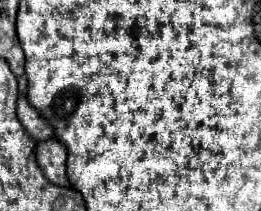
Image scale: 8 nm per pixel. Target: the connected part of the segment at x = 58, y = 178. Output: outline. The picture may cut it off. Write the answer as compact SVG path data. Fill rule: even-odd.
M41 140L35 144L35 158L45 174L45 178L57 186L69 186L67 174L65 174L65 160L67 160L67 150L65 146L55 140Z

